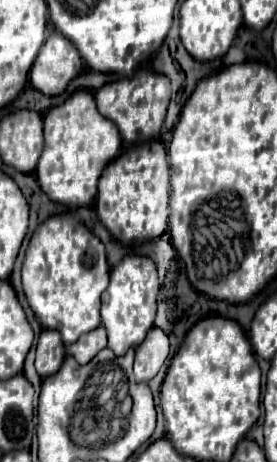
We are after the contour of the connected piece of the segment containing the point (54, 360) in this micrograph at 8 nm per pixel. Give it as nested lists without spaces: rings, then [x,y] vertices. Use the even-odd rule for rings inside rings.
[[[42,330],[36,346],[36,370],[42,378],[58,372],[62,366],[62,360],[66,356],[64,342],[58,334],[58,330]]]

